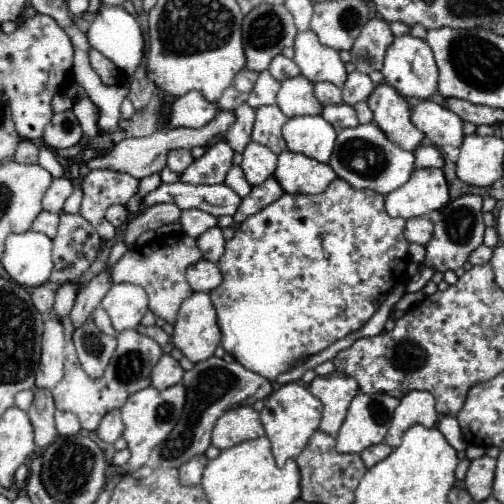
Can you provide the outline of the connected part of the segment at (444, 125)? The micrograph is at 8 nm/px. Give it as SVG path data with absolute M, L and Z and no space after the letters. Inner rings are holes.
M421 100L411 108L411 122L435 146L459 146L463 140L463 120L435 100Z

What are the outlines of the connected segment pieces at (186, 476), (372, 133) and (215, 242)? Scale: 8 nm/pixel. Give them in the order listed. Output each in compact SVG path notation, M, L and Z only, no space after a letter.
M205 456L191 458L187 464L183 464L179 468L179 482L183 486L197 486L197 484L201 484L201 476L203 476L205 464L207 464Z
M373 122L359 124L355 128L343 128L337 134L337 142L329 160L329 166L335 170L337 178L343 178L353 188L371 188L379 194L389 194L401 188L409 180L415 168L413 164L415 156L387 140L387 136Z
M211 228L207 230L205 234L201 234L197 238L197 244L199 244L199 250L203 252L203 258L205 260L211 260L211 262L217 262L225 250L225 238L221 234L221 228Z

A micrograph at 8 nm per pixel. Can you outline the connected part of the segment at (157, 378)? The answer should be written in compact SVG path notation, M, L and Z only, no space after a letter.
M163 354L161 360L155 364L153 374L151 374L151 384L157 390L165 390L169 386L175 386L181 382L183 378L183 368L179 366L179 362L175 358L171 358L169 354Z

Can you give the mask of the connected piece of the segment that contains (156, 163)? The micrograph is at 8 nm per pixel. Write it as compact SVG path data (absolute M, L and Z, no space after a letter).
M219 112L203 128L175 128L171 132L157 130L155 134L145 136L145 138L125 138L117 146L113 146L107 156L93 158L87 166L91 170L95 170L95 168L111 168L111 170L117 170L117 172L127 172L127 174L131 174L131 176L135 176L135 178L141 180L145 176L161 172L165 168L165 164L167 164L167 152L171 148L187 148L187 150L191 150L193 146L205 146L213 136L227 132L227 124L231 124L231 112Z

